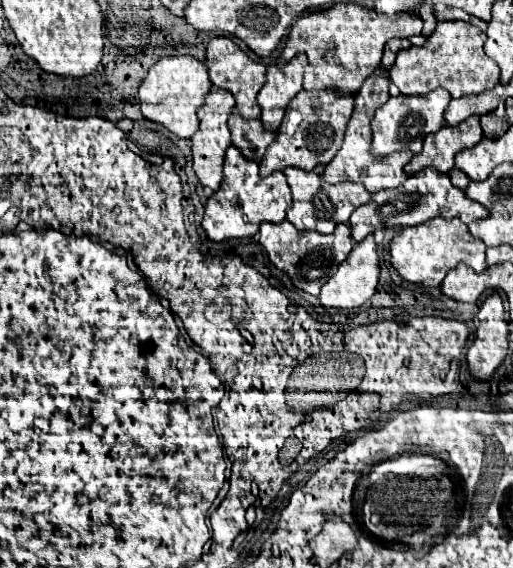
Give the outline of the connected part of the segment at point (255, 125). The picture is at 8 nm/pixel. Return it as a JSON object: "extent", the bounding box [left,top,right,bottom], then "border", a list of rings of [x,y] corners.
{"extent":[228,113,276,161],"border":[[[236,113],[228,119],[228,129],[232,133],[232,145],[252,161],[260,161],[266,147],[274,141],[276,133],[266,131],[258,119],[248,121],[244,117],[238,117]]]}

